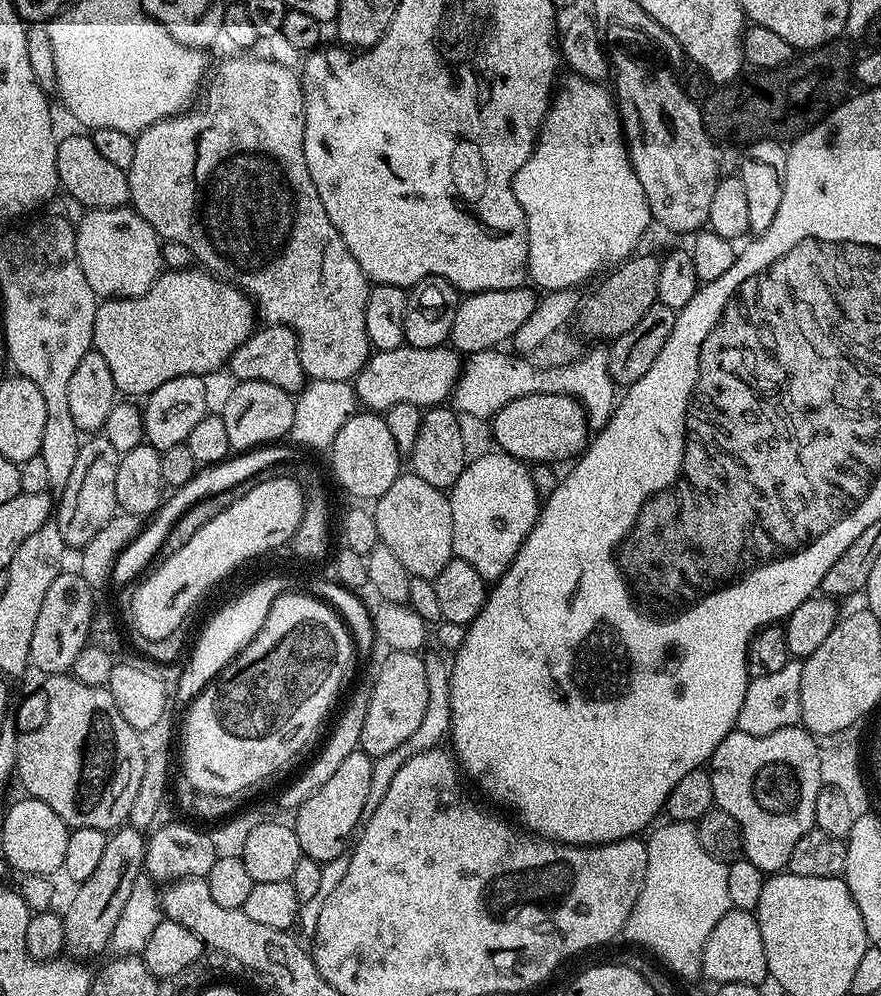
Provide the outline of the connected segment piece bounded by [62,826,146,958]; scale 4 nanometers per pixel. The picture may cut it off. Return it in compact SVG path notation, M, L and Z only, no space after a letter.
M121 826L109 835L106 850L102 853L94 874L80 883L68 909L63 909L62 912L66 926L64 946L69 957L92 956L111 945L114 926L118 926L118 918L122 918L122 910L126 910L130 890L134 890L138 874L145 871L145 851L146 836L141 829Z

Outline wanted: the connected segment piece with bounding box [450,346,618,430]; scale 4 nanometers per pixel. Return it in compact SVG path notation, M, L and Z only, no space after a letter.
M596 347L600 348L590 349L585 356L580 356L577 360L569 359L564 362L569 364L564 364L561 368L535 368L528 358L521 358L507 351L500 352L504 350L496 348L473 352L463 361L455 387L451 390L451 403L457 413L488 422L498 410L502 410L502 406L506 406L506 402L514 398L522 398L535 392L560 392L563 396L573 396L584 407L589 429L602 429L616 410L618 386L608 373L607 347Z

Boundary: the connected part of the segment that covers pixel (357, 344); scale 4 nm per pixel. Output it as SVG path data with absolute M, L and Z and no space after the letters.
M232 54L229 60L224 60L214 71L207 77L206 83L202 88L202 95L199 97L198 103L195 106L189 107L187 110L180 113L179 116L167 116L165 120L160 120L157 124L152 124L149 128L145 128L143 132L135 137L136 145L134 146L134 162L130 162L127 168L128 181L130 182L130 194L132 195L130 204L131 207L142 218L146 218L146 222L150 222L150 226L156 231L157 236L161 241L168 242L173 240L176 244L181 244L186 251L192 252L192 256L197 265L203 271L211 272L212 275L220 280L227 280L229 284L235 284L237 288L248 293L255 311L258 313L265 325L269 324L285 324L292 333L296 335L298 344L298 354L300 361L304 367L305 377L313 380L330 379L330 380L345 380L347 382L355 381L356 376L362 370L362 366L368 360L370 355L370 345L368 343L368 335L366 334L366 302L368 301L368 289L370 281L364 275L364 271L358 266L358 262L354 262L354 254L350 254L350 250L346 250L346 242L342 242L342 234L338 234L338 230L334 230L334 222L330 222L330 214L326 214L326 206L322 206L322 198L318 198L318 190L314 186L314 178L310 178L310 170L306 166L306 154L304 153L304 91L300 85L299 75L293 69L280 65L278 62L265 58L263 55L252 56L256 54Z

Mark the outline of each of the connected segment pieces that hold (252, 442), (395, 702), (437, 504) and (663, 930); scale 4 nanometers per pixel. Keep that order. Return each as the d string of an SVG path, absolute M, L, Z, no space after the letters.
M241 380L235 385L236 389L224 400L222 415L226 422L226 434L230 437L230 446L237 453L246 453L249 449L257 449L263 445L280 442L289 435L291 424L294 422L295 399L293 393L282 390L270 382L257 380Z
M393 651L387 655L372 680L372 688L367 689L366 722L362 726L360 739L359 751L373 758L390 754L390 750L396 750L408 741L410 734L414 734L422 723L426 715L426 702L430 698L423 655L420 652Z
M401 474L390 485L390 490L374 501L374 515L379 543L386 545L406 566L409 576L435 578L454 559L452 554L453 522L450 502L441 489L422 482L422 478Z
M664 822L652 837L647 837L646 843L646 874L636 905L632 907L624 927L623 939L633 940L634 943L649 948L670 971L692 980L701 975L702 950L706 946L706 938L710 938L710 930L714 930L714 926L718 926L720 919L732 908L726 887L728 864L718 857L712 857L702 848L695 823Z

